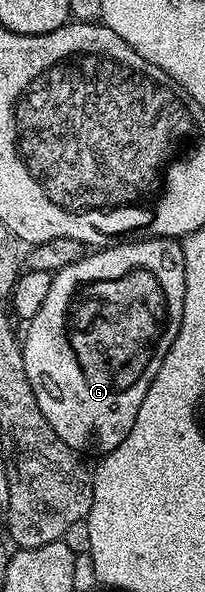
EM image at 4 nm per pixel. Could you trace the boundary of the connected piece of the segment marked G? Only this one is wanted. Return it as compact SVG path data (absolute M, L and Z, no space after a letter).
M175 238L129 240L126 244L112 244L110 248L100 248L86 254L79 261L66 265L52 275L45 306L41 306L41 310L37 310L35 317L26 325L27 337L24 335L21 343L25 358L25 374L29 374L29 386L33 386L33 394L37 394L37 406L41 406L41 414L45 414L49 426L53 426L57 438L61 438L65 446L80 454L106 454L121 446L121 442L125 442L129 430L133 430L137 410L141 410L141 402L145 402L145 394L149 394L149 386L153 378L157 378L157 370L161 370L161 362L165 362L165 354L169 354L169 346L173 346L181 330L184 306L185 258L182 243Z

